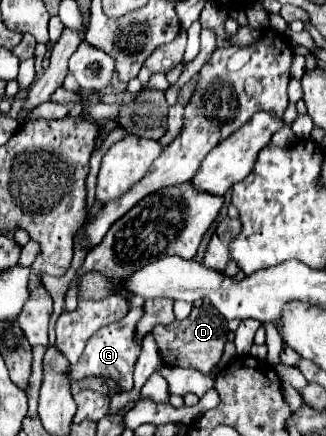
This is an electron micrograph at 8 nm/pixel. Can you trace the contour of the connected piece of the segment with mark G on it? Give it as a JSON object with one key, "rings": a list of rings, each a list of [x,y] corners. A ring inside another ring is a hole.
{"rings":[[[131,308],[123,320],[103,326],[99,332],[95,332],[79,362],[69,366],[69,380],[77,382],[85,378],[111,378],[123,392],[129,392],[133,388],[133,368],[141,352],[141,348],[135,344],[135,322],[141,316],[141,308]]]}

